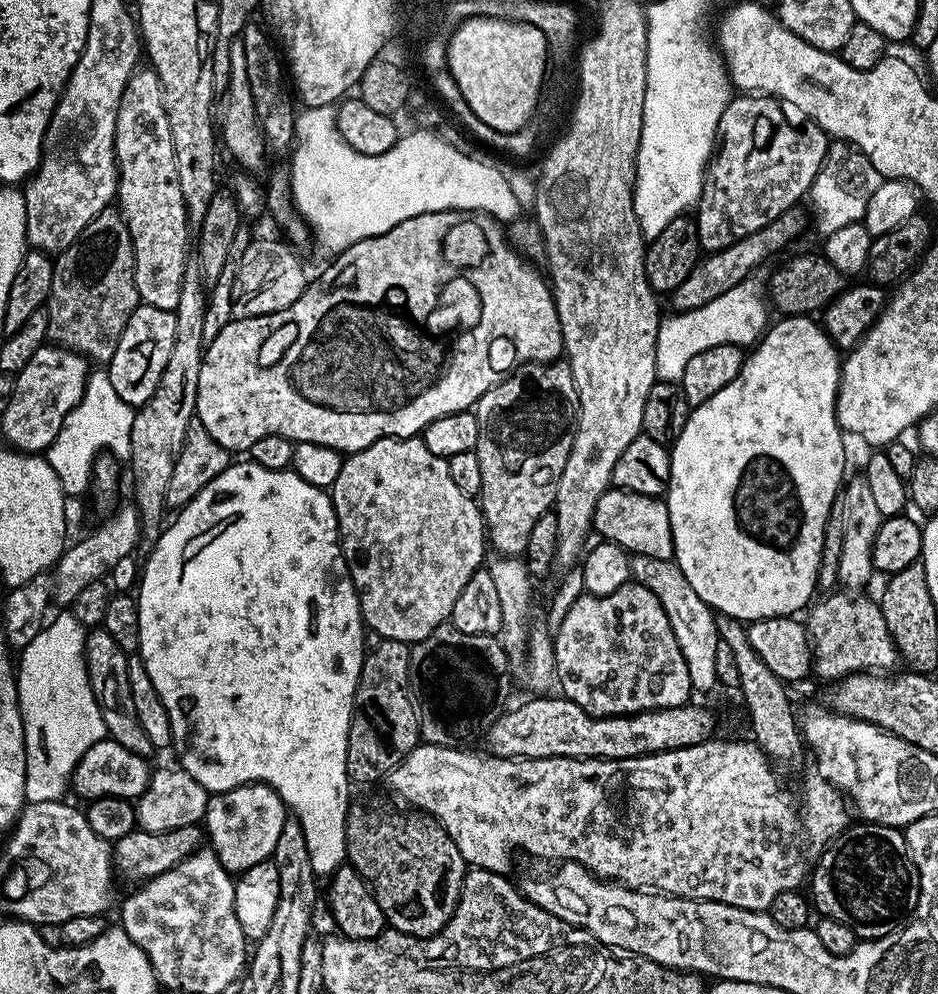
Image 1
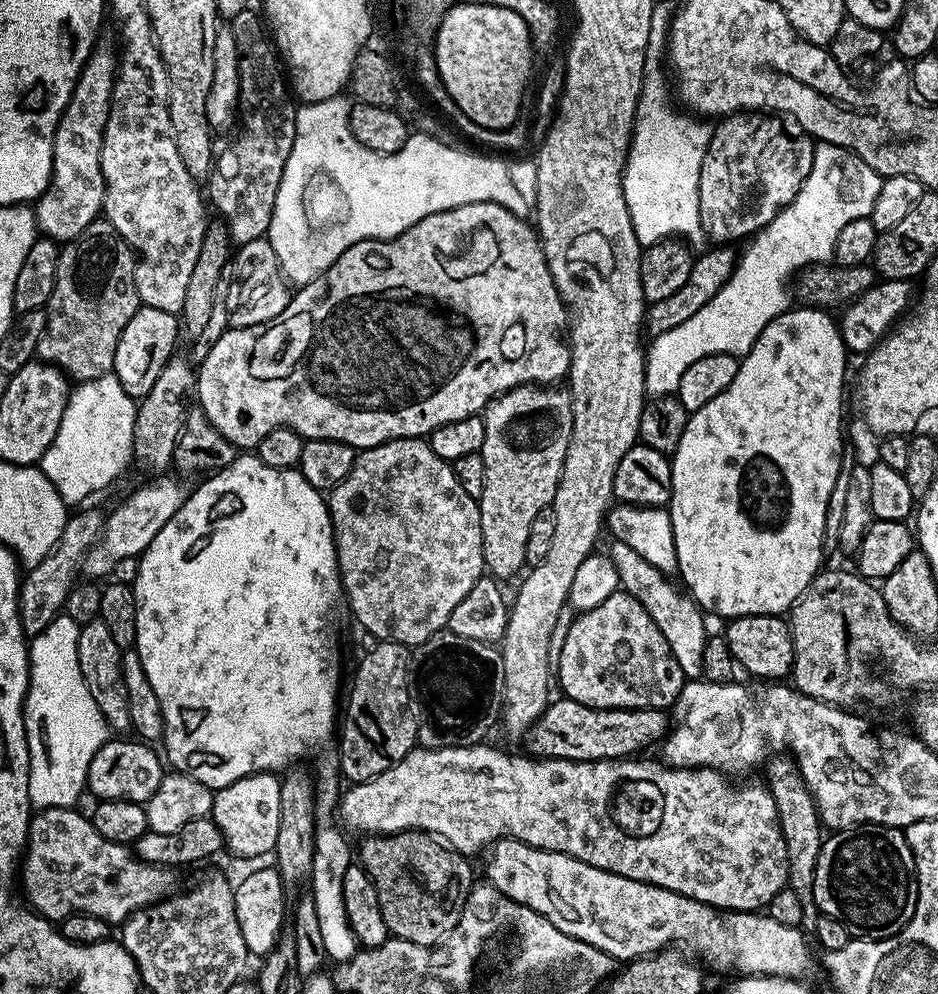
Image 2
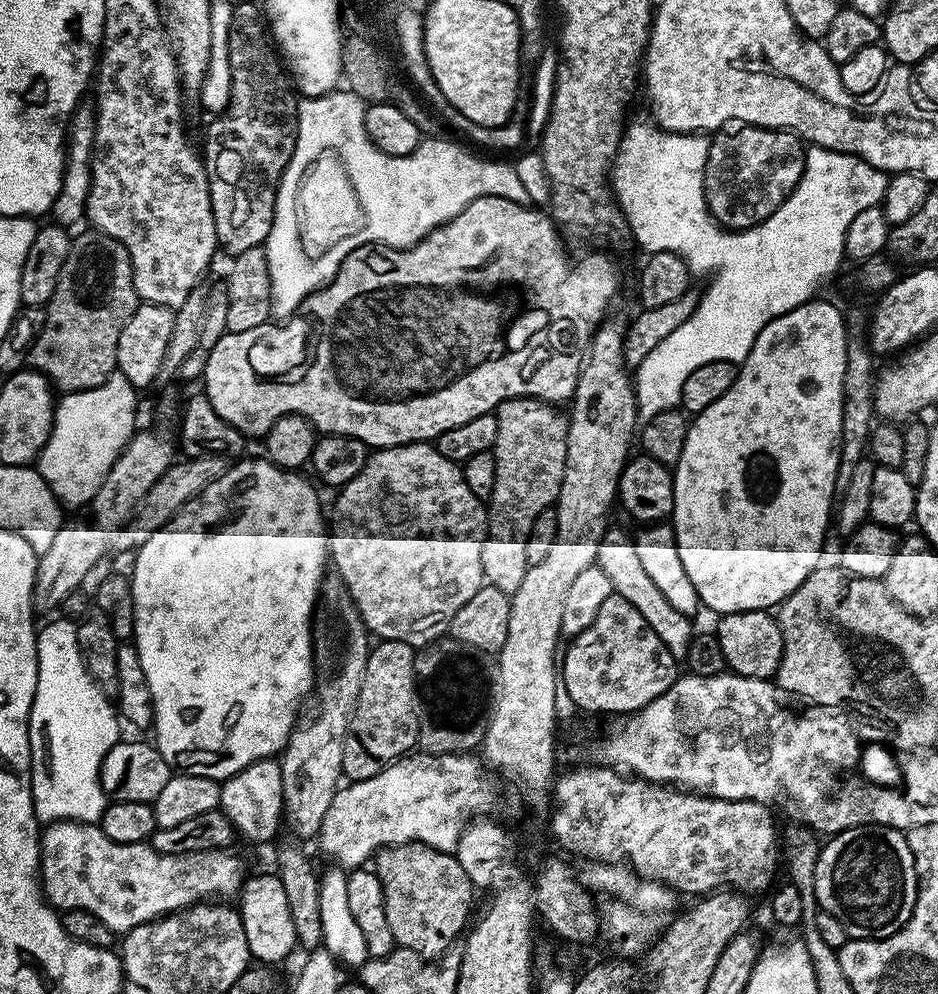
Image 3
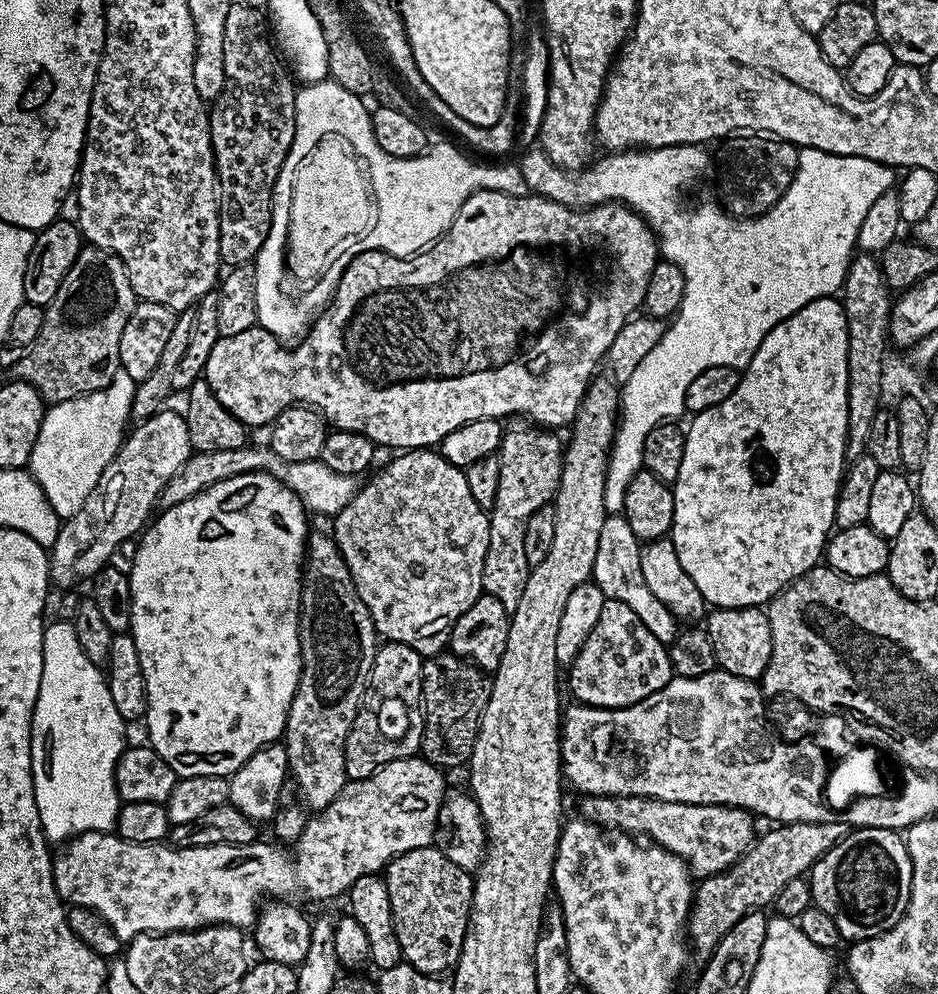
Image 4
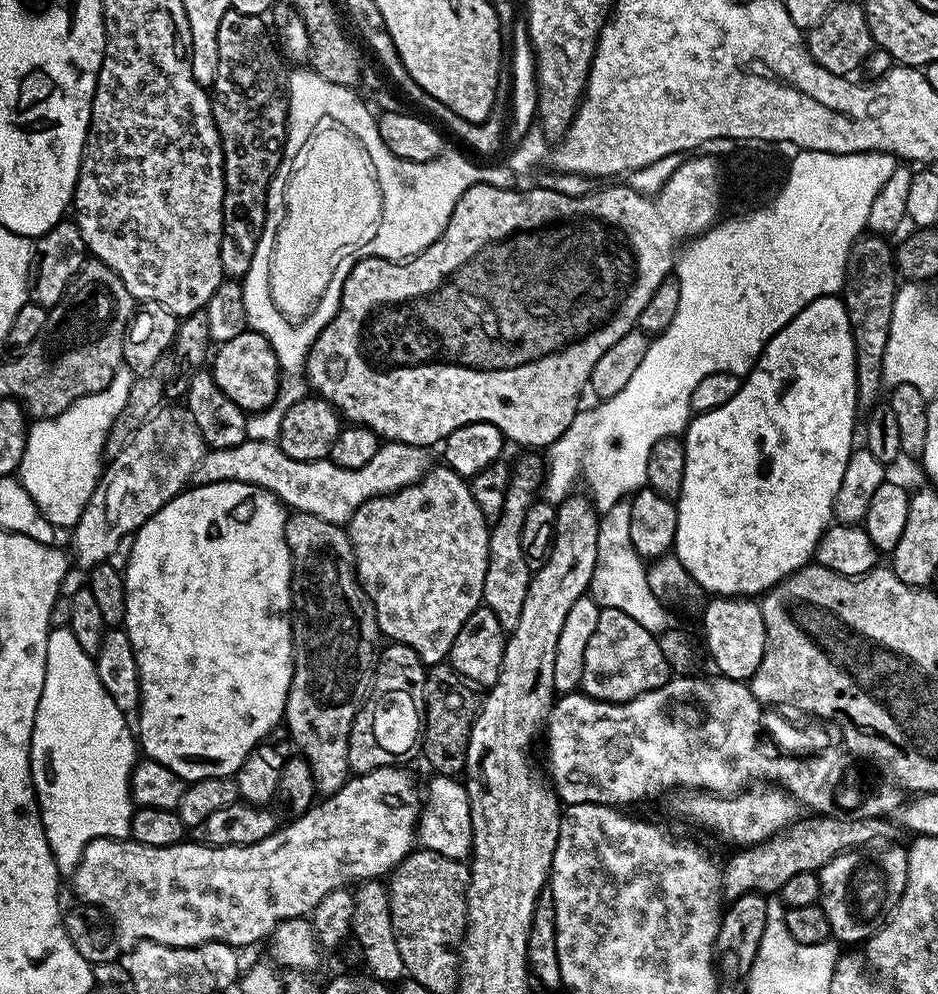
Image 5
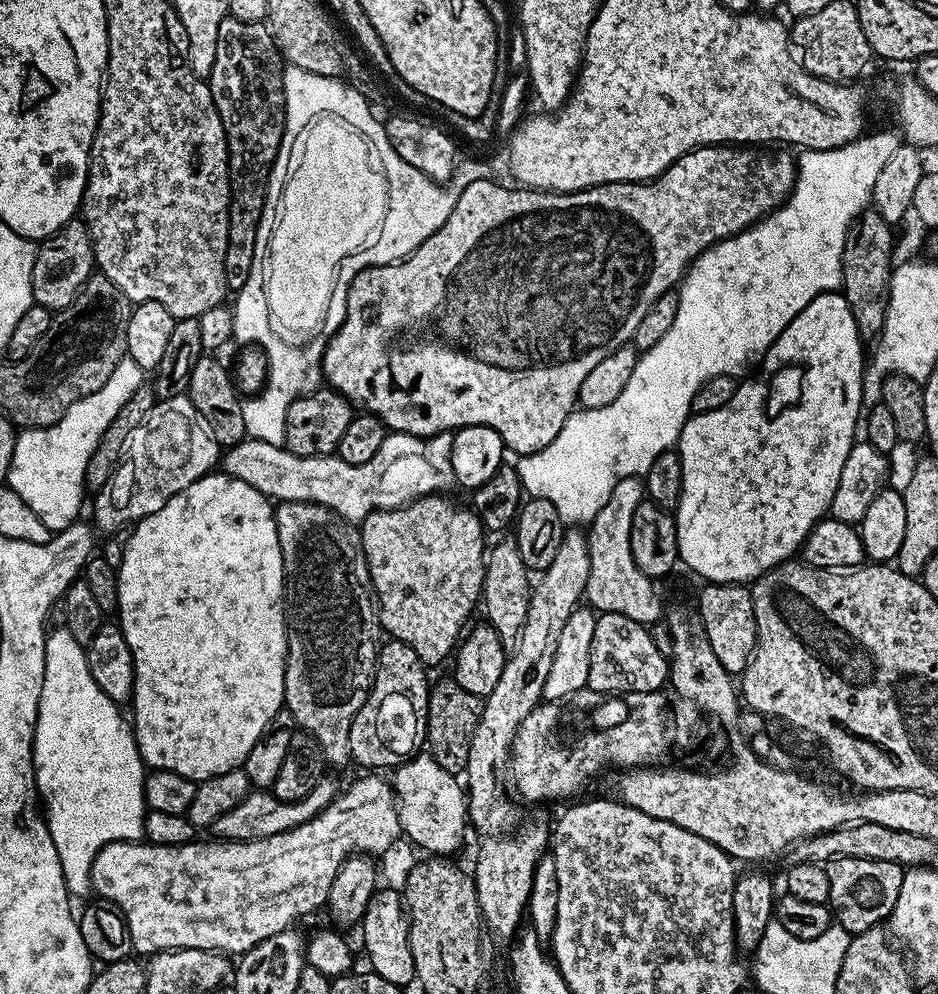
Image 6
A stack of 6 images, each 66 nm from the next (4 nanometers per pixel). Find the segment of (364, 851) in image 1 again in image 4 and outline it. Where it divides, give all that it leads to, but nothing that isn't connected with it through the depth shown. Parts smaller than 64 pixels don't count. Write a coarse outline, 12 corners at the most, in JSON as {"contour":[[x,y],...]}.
{"contour":[[436,846],[386,865],[401,957],[455,969],[473,877]]}

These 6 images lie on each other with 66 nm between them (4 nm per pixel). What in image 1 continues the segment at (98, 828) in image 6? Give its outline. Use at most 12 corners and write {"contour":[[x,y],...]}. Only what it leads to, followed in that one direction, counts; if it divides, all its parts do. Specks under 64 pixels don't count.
{"contour":[[73,614],[18,656],[28,804],[105,739]]}

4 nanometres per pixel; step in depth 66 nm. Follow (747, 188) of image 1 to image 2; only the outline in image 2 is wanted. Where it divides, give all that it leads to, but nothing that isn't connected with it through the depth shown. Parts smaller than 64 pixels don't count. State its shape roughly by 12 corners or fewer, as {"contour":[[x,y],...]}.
{"contour":[[741,110],[712,128],[700,225],[712,242],[765,228],[816,144],[797,120]]}

